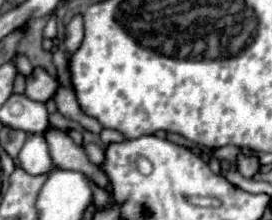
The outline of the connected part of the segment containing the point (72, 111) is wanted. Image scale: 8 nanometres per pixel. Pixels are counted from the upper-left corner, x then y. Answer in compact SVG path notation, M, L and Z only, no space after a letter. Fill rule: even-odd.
M59 83L57 91L55 91L55 103L57 103L59 113L65 115L67 119L73 119L73 121L81 123L85 129L89 129L89 131L93 131L93 133L99 133L99 131L101 131L99 123L97 123L93 117L87 117L83 111L79 111L79 103L77 103L77 99L75 99L73 89L69 89L69 87L65 87L65 85Z

